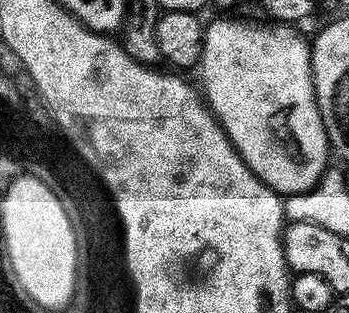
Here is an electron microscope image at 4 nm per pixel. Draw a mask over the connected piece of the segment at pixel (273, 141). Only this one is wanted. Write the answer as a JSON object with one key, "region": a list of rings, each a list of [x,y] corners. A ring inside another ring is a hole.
{"region":[[[218,16],[211,23],[205,25],[202,35],[201,58],[198,63],[198,71],[202,74],[202,85],[207,105],[214,113],[215,119],[222,125],[230,141],[241,154],[242,160],[268,185],[274,192],[281,196],[304,193],[318,184],[319,178],[327,171],[328,154],[330,155],[329,140],[326,127],[323,125],[323,118],[319,114],[318,102],[314,94],[313,72],[310,66],[311,43],[304,40],[293,25],[271,24],[272,26],[260,26],[250,22],[239,22],[232,16]]]}

